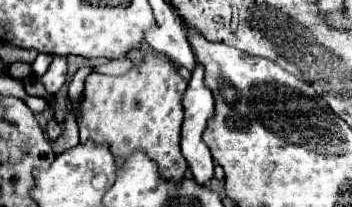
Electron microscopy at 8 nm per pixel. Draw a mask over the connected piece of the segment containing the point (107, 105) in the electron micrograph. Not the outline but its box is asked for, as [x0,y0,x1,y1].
[80,54,188,182]

